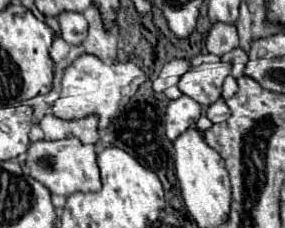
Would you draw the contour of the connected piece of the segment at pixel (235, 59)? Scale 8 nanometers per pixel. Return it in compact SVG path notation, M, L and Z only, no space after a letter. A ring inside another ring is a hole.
M235 47L233 51L229 51L229 53L225 53L223 57L221 57L223 61L229 61L231 65L245 65L247 63L247 53L241 49L241 47Z

